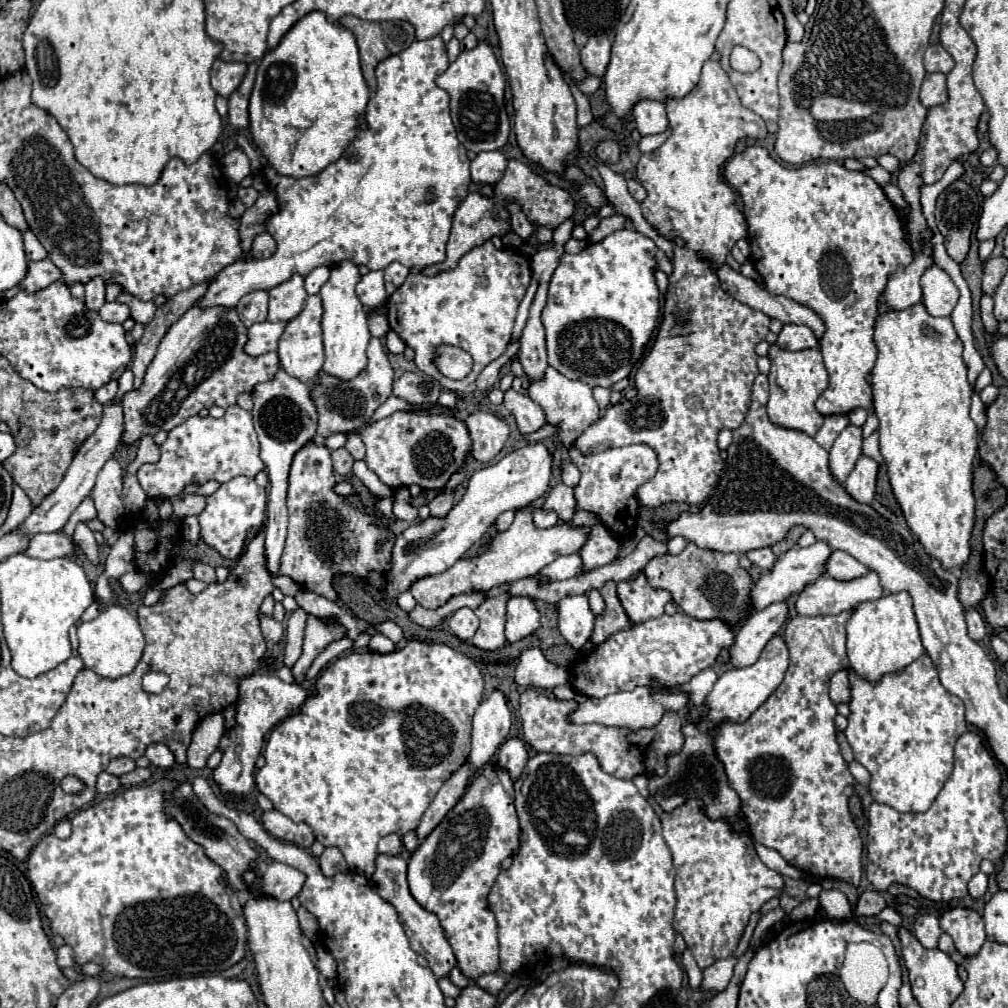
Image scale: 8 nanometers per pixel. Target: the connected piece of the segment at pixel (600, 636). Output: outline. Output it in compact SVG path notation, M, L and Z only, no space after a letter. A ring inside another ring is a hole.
M608 581L600 589L600 593L606 601L606 611L604 611L604 615L596 617L596 627L594 627L594 633L590 637L590 641L594 641L596 645L604 643L610 635L614 635L618 631L624 631L624 629L630 629L634 625L632 621L628 621L628 615L624 613L624 607L620 605L614 581Z

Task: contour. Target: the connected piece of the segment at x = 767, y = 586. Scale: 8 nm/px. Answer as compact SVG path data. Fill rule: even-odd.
M818 541L810 547L794 547L790 551L786 551L784 555L780 555L778 563L774 565L772 571L764 571L764 575L760 577L760 581L754 585L752 589L752 607L754 611L760 611L772 603L784 601L786 597L790 597L792 593L800 593L808 583L816 581L820 575L824 575L826 569L826 561L830 557L832 549L828 547L828 543Z

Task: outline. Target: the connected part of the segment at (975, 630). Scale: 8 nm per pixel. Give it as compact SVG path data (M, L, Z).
M968 609L968 611L966 611L966 623L968 623L968 635L970 635L974 641L980 641L980 639L986 635L986 623L984 623L980 611Z

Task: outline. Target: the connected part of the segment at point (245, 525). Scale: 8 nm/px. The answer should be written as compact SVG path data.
M236 477L222 483L216 493L206 497L206 507L198 515L200 539L216 549L226 559L238 559L246 545L248 529L260 527L266 521L266 489L256 485L252 477Z

